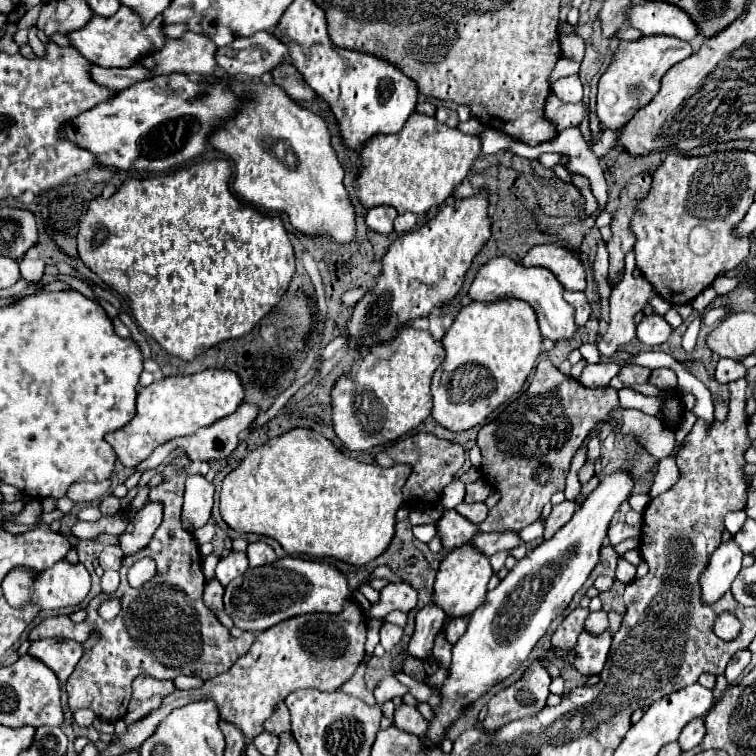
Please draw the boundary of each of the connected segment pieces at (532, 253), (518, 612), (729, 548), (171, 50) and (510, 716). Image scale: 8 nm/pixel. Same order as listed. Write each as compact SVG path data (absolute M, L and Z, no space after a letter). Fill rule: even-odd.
M536 245L520 261L524 267L546 267L568 291L586 289L586 271L578 255L558 245Z
M624 471L606 475L590 497L576 509L574 517L552 539L546 539L532 549L514 565L494 591L488 591L486 601L472 613L468 631L452 647L450 675L442 685L442 707L434 711L434 719L428 729L428 739L432 743L440 743L444 739L448 727L458 719L460 707L474 703L496 683L508 679L528 659L548 625L570 605L572 597L596 567L610 519L618 511L620 503L628 499L632 487L634 481Z
M734 541L722 543L710 557L708 567L700 575L700 597L704 605L714 605L732 585L742 569L742 551Z
M186 31L180 39L168 39L164 49L144 57L140 63L150 69L152 75L186 73L210 77L216 73L216 45L208 37Z
M534 661L516 683L498 691L490 699L488 715L482 725L488 731L498 731L502 725L508 725L516 719L538 715L540 709L546 707L546 699L550 695L548 687L548 671L540 665L540 661Z

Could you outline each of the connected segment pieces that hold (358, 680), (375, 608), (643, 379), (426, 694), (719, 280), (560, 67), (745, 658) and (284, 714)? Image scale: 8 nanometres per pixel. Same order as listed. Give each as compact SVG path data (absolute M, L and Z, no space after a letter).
M358 665L356 673L352 675L352 679L346 681L346 683L340 687L340 691L346 693L346 695L352 695L352 697L358 697L358 699L366 701L368 705L376 704L374 695L372 695L370 691L366 691L366 687L364 687L364 665Z
M388 583L380 591L380 601L370 605L368 615L384 619L394 609L408 613L414 607L416 607L416 591L408 583Z
M624 365L618 373L620 381L624 383L624 387L634 387L634 385L642 385L642 383L650 383L650 375L652 369L646 369L642 365Z
M398 675L398 681L402 685L406 685L410 689L410 693L418 699L418 701L428 701L432 695L438 693L438 689L432 689L432 687L426 687L422 681L416 681L412 677L404 677L404 675Z
M726 276L717 277L712 283L718 295L724 295L730 292L730 289L734 289L738 285L738 280L736 278L728 278Z
M560 57L560 61L556 63L556 67L554 67L552 73L550 73L550 83L554 85L558 79L568 77L568 75L574 75L574 73L578 73L578 69L580 69L580 63L578 63L578 61Z
M748 649L736 653L736 655L732 657L732 661L728 663L726 671L724 671L724 677L728 679L728 683L734 683L734 681L742 675L742 671L746 669L748 663L750 663L750 651L748 651Z
M284 703L278 705L276 713L264 723L264 729L274 733L274 735L280 735L284 731L290 731L290 715L288 715L288 709Z

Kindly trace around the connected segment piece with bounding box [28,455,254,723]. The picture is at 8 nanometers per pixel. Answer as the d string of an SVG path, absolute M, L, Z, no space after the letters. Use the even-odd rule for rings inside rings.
M178 455L166 467L186 467L186 473L168 469L166 479L158 487L154 487L148 495L148 501L164 503L164 521L160 529L156 529L152 541L140 553L128 555L122 561L120 587L112 595L112 597L120 595L122 599L122 611L118 619L104 621L98 615L100 603L110 597L108 593L100 593L86 607L88 615L82 623L74 623L66 615L56 615L38 623L28 635L30 641L56 637L56 639L74 639L78 643L84 643L90 631L100 633L98 645L82 655L82 659L78 661L74 673L66 683L68 705L72 713L78 709L92 709L102 721L114 723L124 717L128 701L132 697L132 681L138 675L146 673L156 679L176 679L178 675L194 675L208 681L220 673L226 673L240 657L248 653L254 641L254 635L246 633L244 637L240 637L238 645L238 639L234 639L230 631L206 609L202 601L202 591L206 583L200 571L202 555L194 535L184 531L180 523L184 481L192 471L190 469L192 463L188 461L186 455ZM142 557L150 557L156 561L158 575L140 589L132 589L126 581L126 573Z

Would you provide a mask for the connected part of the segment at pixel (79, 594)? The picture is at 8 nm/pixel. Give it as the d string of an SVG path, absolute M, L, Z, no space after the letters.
M68 559L58 561L46 571L32 573L32 569L12 569L8 577L2 581L4 597L8 605L22 609L24 605L36 605L40 609L58 609L58 607L70 607L80 603L88 591L90 591L90 575L82 563L70 563Z

